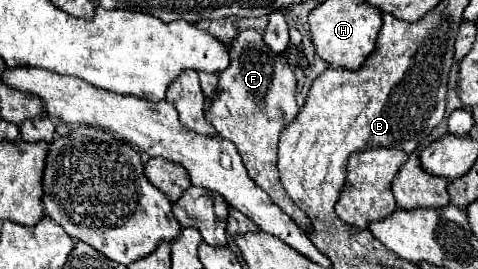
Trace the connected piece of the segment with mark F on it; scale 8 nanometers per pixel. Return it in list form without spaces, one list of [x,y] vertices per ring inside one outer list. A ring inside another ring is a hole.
[[[255,30],[239,32],[235,42],[229,46],[229,56],[231,64],[219,76],[217,94],[211,98],[205,110],[205,120],[213,124],[221,138],[231,140],[237,146],[251,180],[259,188],[263,188],[271,196],[271,200],[287,216],[291,216],[299,228],[303,228],[305,234],[311,234],[311,222],[307,214],[293,204],[293,200],[281,186],[277,170],[279,134],[299,112],[299,106],[295,102],[295,74],[281,56],[275,56],[269,50],[263,36]]]

